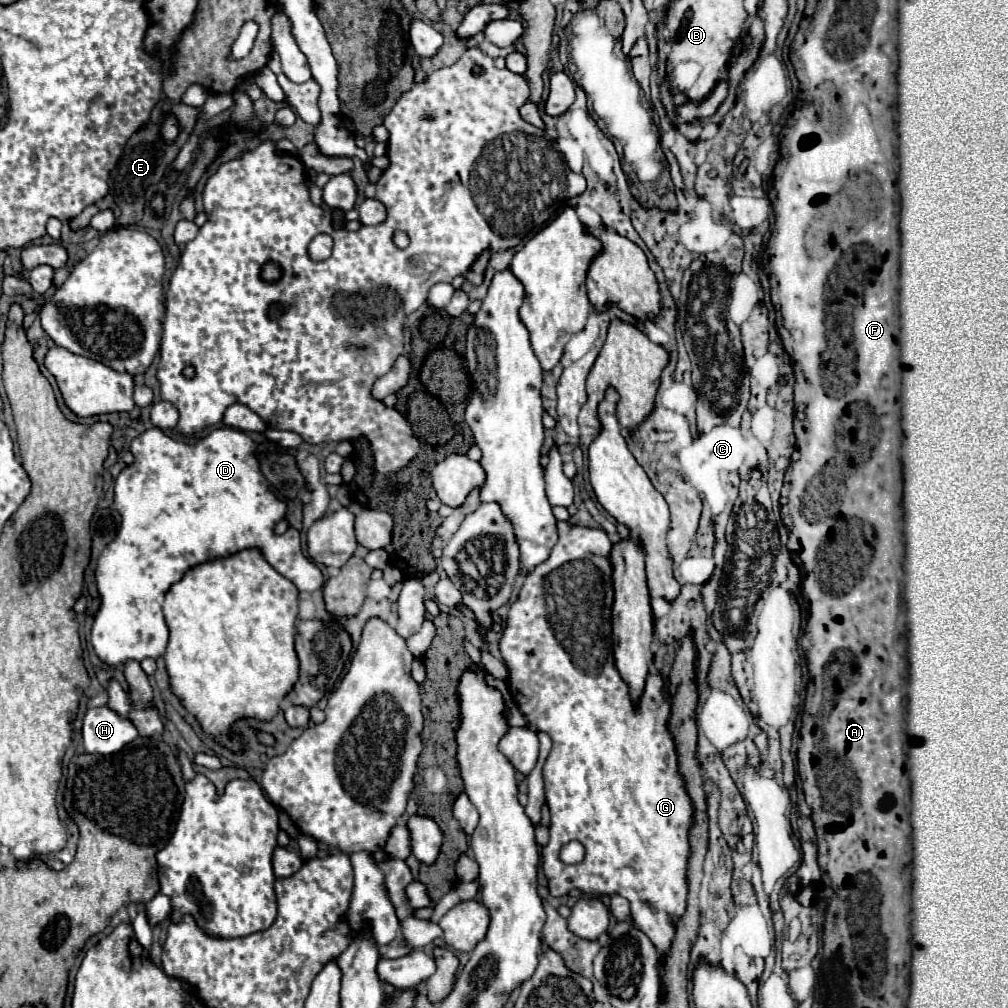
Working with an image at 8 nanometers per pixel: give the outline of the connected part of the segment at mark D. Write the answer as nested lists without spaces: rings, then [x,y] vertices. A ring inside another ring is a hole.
[[[152,428],[152,430],[146,430],[144,434],[140,434],[138,438],[132,440],[130,444],[130,452],[134,456],[134,462],[130,466],[126,466],[118,478],[116,478],[116,498],[114,498],[114,506],[116,510],[120,512],[122,516],[122,526],[120,526],[120,532],[116,534],[116,538],[102,550],[100,558],[98,558],[98,564],[96,564],[96,584],[98,584],[98,592],[100,592],[100,610],[96,612],[94,616],[94,626],[92,626],[92,646],[98,654],[98,658],[110,666],[118,666],[118,664],[124,664],[126,660],[138,660],[142,662],[144,658],[158,658],[164,654],[164,648],[168,644],[168,628],[164,624],[164,616],[162,616],[162,602],[164,602],[164,594],[168,592],[168,588],[178,582],[184,572],[200,562],[206,562],[210,558],[218,558],[218,556],[226,556],[226,554],[234,554],[242,548],[262,548],[264,552],[264,558],[282,574],[286,576],[288,580],[292,580],[296,584],[298,590],[304,590],[304,592],[314,592],[318,588],[322,588],[322,572],[318,570],[318,566],[304,556],[302,552],[302,546],[300,546],[300,534],[298,530],[290,528],[286,530],[282,536],[274,536],[274,526],[284,518],[284,512],[286,512],[286,504],[276,500],[270,492],[268,492],[268,482],[264,480],[264,476],[260,474],[258,470],[258,458],[254,456],[254,450],[256,450],[256,444],[240,430],[234,430],[234,428],[216,428],[212,430],[208,436],[200,438],[196,444],[184,444],[184,442],[178,442],[178,440],[172,440],[170,436],[166,436],[160,428]]]

